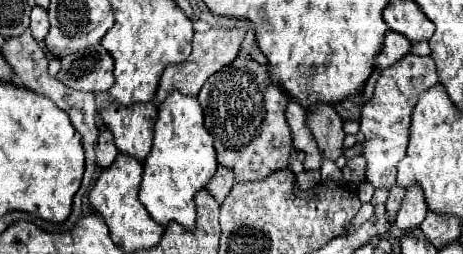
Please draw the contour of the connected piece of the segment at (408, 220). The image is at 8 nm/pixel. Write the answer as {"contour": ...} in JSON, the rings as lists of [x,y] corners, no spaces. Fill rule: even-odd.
{"contour":[[[419,185],[407,187],[403,203],[397,211],[395,227],[401,229],[403,233],[417,229],[421,225],[421,221],[425,219],[425,213],[427,213],[427,205],[425,205],[425,199],[423,199],[423,191],[419,191]]]}

